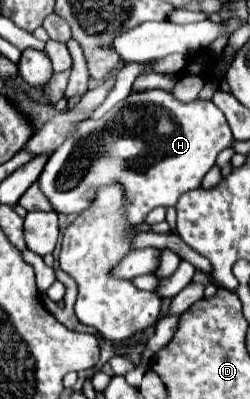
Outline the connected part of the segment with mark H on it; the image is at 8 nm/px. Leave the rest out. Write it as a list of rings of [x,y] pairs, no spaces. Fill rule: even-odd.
[[[166,91],[138,93],[116,103],[102,119],[86,119],[78,123],[74,133],[50,155],[38,183],[54,209],[66,215],[86,211],[102,185],[122,185],[124,217],[130,225],[138,225],[154,207],[176,205],[182,193],[198,189],[202,185],[202,177],[214,165],[216,155],[222,149],[228,149],[232,139],[234,137],[224,113],[212,101],[192,101],[182,105]]]

